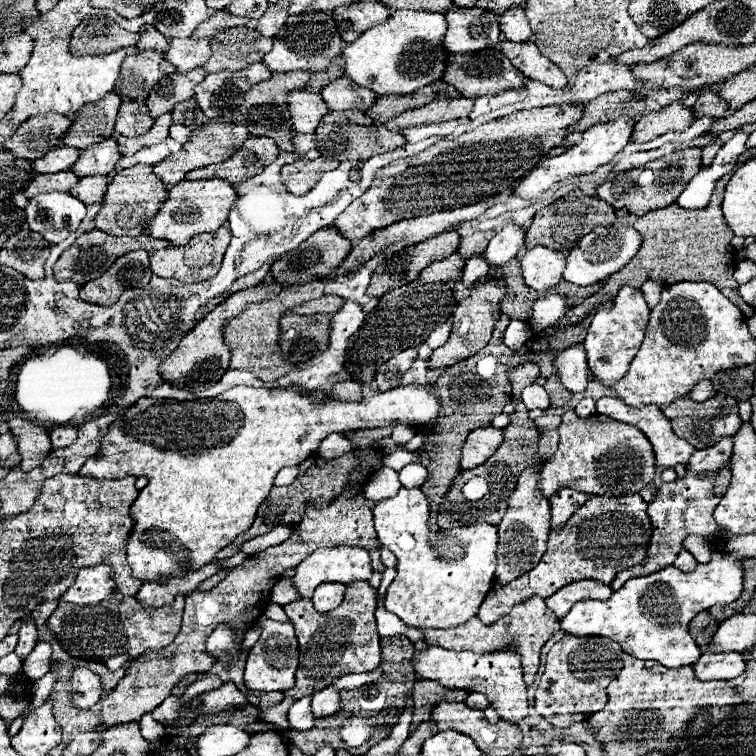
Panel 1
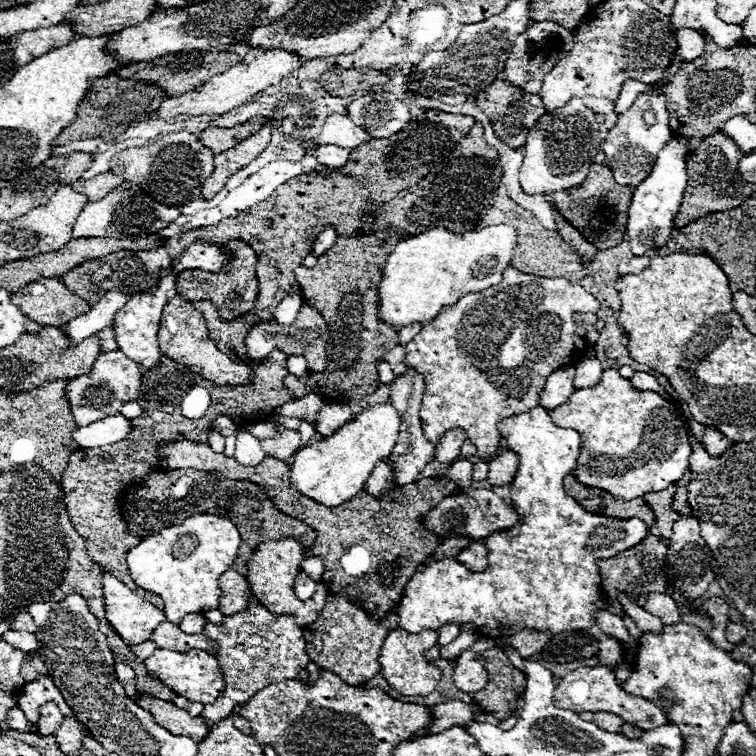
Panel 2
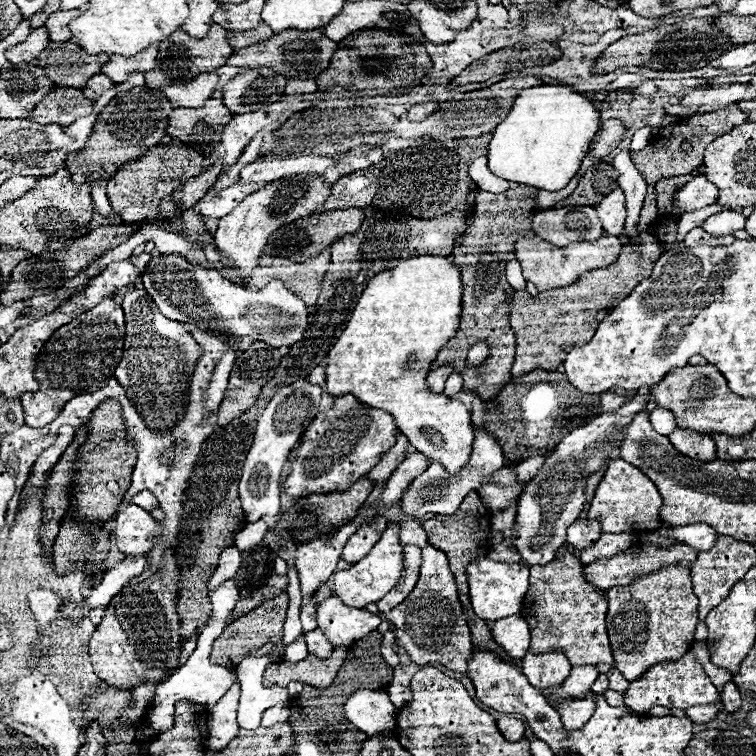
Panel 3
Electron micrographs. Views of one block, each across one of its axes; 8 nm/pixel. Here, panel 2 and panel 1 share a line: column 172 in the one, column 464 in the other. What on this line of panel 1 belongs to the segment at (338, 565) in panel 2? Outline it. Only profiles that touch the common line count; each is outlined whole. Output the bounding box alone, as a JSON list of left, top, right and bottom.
[460,426,504,470]

